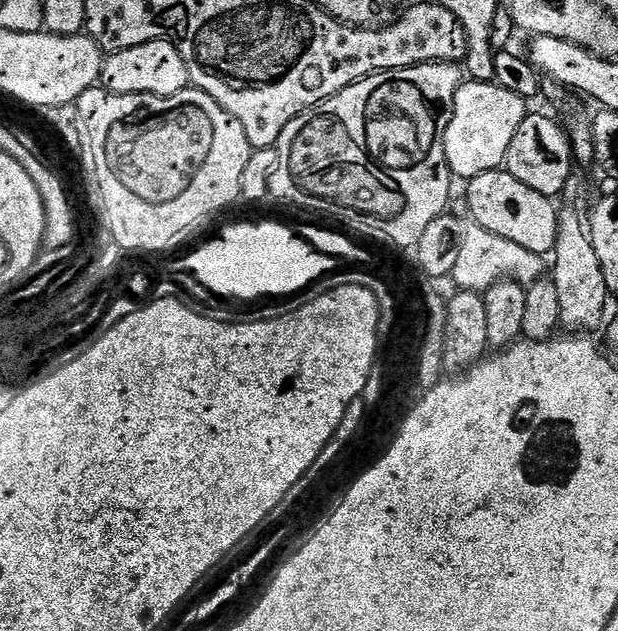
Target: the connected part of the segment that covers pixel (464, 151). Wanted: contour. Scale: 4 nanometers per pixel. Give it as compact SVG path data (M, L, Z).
M461 81L458 92L454 96L454 108L452 119L444 133L444 147L446 148L446 160L453 175L457 179L471 180L482 176L482 172L498 170L504 166L504 157L510 148L510 140L514 140L514 132L518 132L518 124L527 118L530 113L529 103L519 98L514 92L496 82Z

